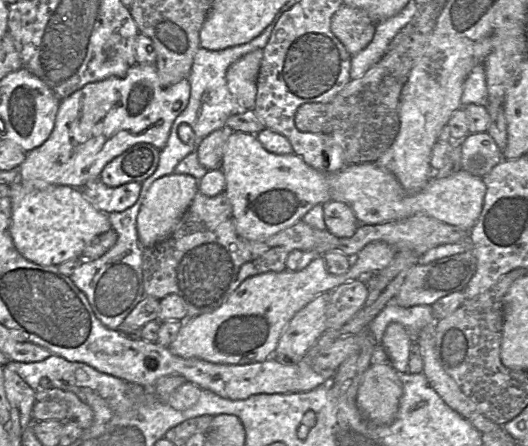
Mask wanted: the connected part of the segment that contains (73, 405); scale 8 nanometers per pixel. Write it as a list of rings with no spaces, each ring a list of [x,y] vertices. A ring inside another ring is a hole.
[[[58,388],[38,389],[35,393],[37,401],[58,401],[68,406],[65,422],[73,423],[83,430],[89,428],[94,419],[94,414],[89,405],[81,401],[74,393]]]

